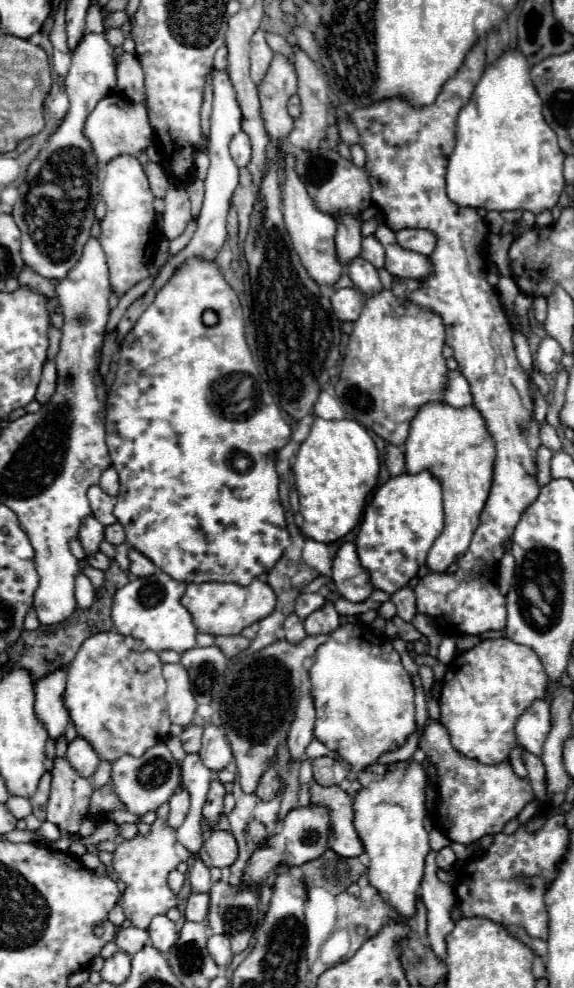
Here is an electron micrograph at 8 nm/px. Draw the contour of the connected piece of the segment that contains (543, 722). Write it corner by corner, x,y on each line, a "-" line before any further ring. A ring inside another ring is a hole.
536,700
516,722
516,738
522,748
540,756
544,740
550,732
550,704

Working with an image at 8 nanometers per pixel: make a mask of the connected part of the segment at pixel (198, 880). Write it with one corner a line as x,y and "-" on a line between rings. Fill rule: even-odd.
196,854
196,862
194,866
188,870
188,882
190,882
190,892
210,892
210,872
204,866
204,862
200,860
200,856

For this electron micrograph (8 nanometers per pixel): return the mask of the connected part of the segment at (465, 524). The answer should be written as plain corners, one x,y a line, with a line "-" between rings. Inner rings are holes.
426,402
420,406
414,420
410,422
410,434
404,448
406,472
416,474
420,470
428,470
442,482
444,530
430,548
426,566
430,572
446,572
446,568
468,550
474,530
478,528
480,512
490,492
492,468
496,458
492,436
488,436
484,416
480,416
474,406
452,408
444,402

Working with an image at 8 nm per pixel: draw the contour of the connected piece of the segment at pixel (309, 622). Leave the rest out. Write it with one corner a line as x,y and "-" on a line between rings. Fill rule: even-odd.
326,602
322,608
318,608
314,614
310,614
304,620
306,634
330,634
340,626
340,616
334,610
332,602

